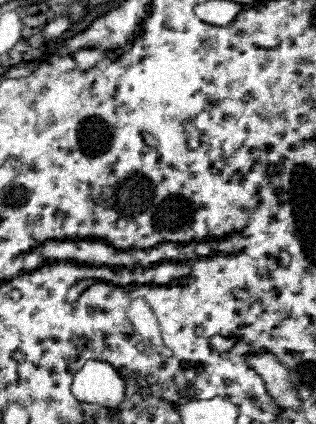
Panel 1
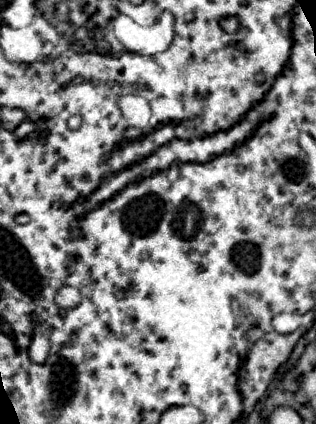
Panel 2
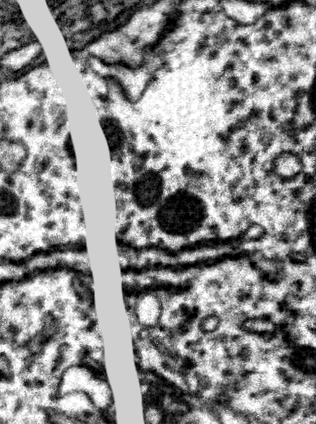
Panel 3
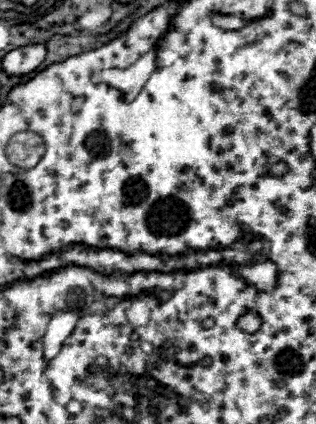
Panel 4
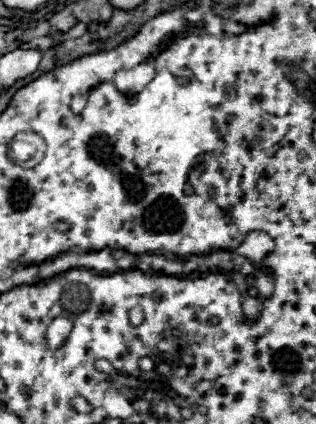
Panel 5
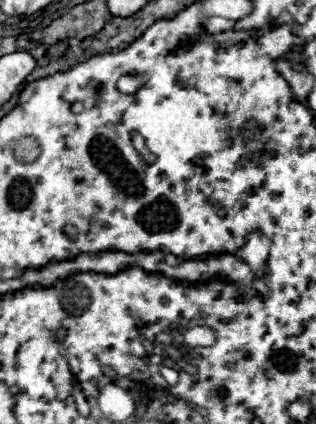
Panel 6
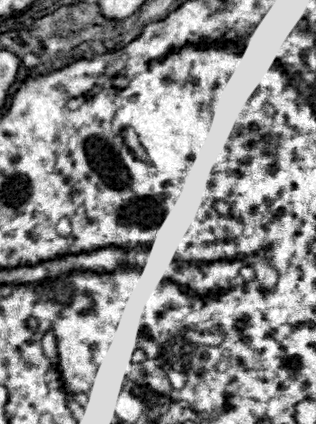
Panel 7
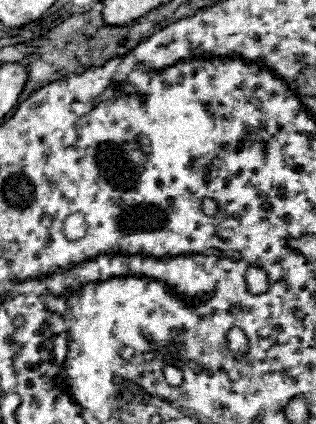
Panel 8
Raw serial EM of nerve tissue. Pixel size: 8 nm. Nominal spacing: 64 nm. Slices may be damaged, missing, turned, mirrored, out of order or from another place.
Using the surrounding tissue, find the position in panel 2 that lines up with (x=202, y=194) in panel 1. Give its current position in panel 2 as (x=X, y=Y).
(x=124, y=246)

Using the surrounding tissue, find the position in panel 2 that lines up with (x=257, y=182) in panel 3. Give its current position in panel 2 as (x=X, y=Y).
(x=87, y=272)

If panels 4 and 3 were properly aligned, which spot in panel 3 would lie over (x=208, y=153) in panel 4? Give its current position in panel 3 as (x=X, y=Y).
(x=219, y=149)

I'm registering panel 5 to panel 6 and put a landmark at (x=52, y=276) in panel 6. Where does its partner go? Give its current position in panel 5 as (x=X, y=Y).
(x=52, y=276)

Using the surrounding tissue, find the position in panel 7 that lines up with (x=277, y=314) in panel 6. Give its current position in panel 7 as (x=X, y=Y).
(x=286, y=318)

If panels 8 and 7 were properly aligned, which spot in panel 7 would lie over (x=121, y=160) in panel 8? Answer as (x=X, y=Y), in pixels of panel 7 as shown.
(x=110, y=155)

